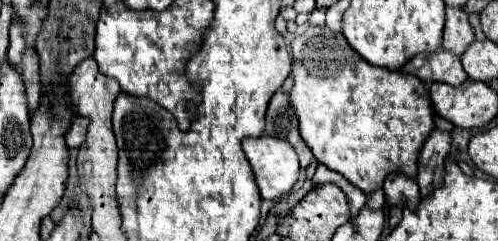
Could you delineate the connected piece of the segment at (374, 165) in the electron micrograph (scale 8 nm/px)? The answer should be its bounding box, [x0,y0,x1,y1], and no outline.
[290,25,434,195]

